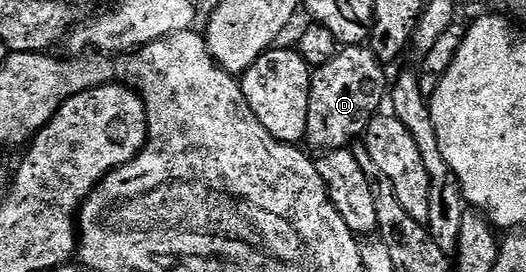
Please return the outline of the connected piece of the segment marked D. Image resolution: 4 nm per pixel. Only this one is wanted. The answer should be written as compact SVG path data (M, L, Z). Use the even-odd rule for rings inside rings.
M366 44L343 45L333 59L318 66L312 72L309 87L306 144L318 151L330 151L348 148L356 139L362 138L373 114L382 110L379 109L382 105L384 108L389 93L389 77L387 81L387 73L383 69L386 69L384 62L379 61Z

